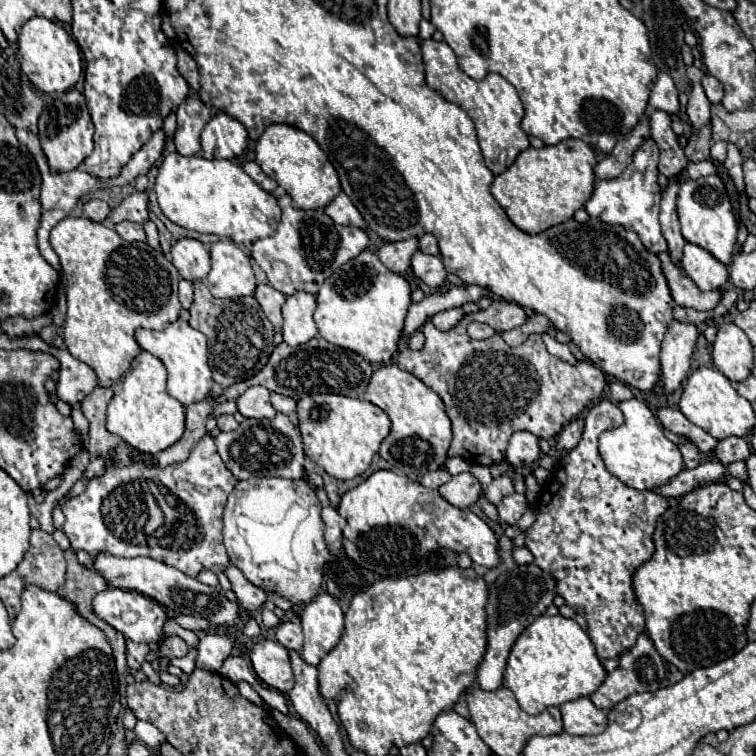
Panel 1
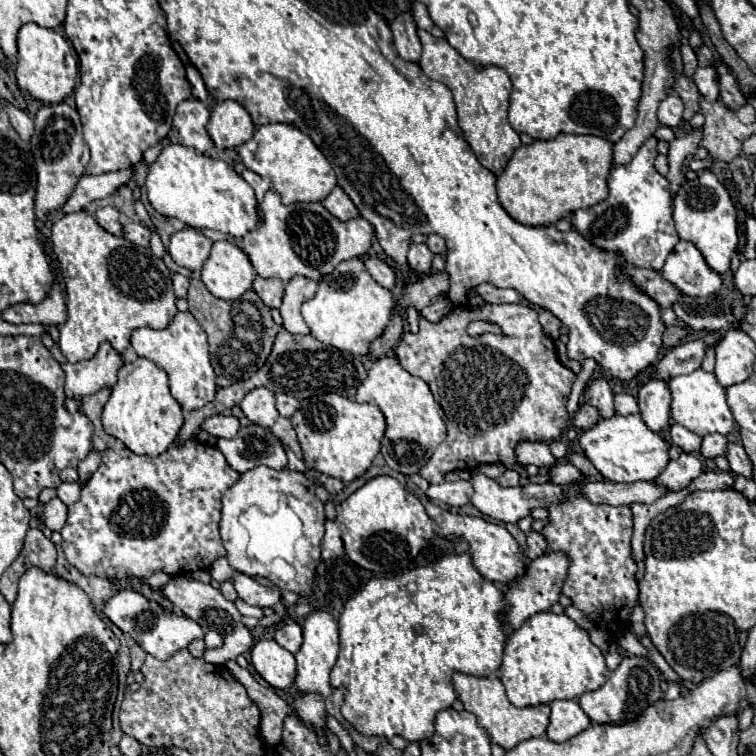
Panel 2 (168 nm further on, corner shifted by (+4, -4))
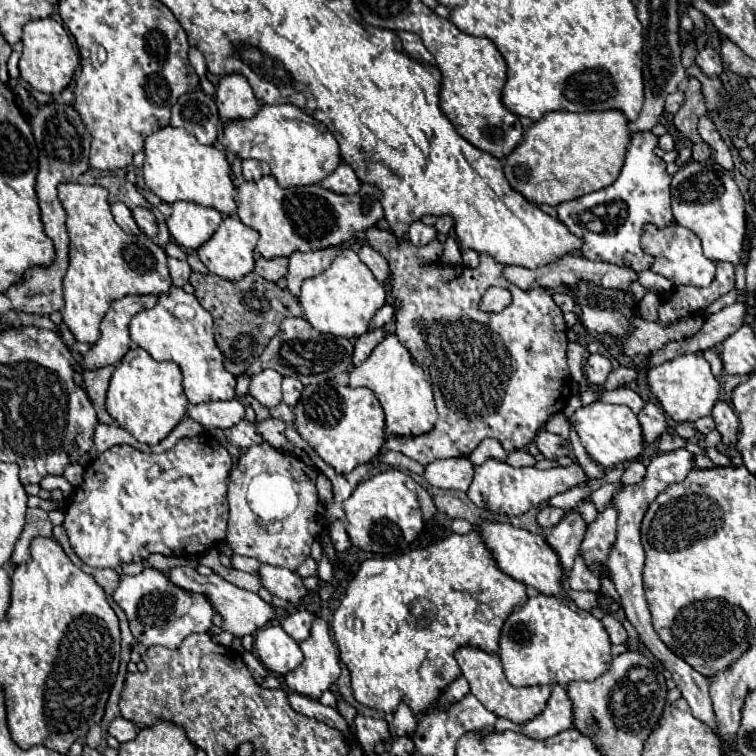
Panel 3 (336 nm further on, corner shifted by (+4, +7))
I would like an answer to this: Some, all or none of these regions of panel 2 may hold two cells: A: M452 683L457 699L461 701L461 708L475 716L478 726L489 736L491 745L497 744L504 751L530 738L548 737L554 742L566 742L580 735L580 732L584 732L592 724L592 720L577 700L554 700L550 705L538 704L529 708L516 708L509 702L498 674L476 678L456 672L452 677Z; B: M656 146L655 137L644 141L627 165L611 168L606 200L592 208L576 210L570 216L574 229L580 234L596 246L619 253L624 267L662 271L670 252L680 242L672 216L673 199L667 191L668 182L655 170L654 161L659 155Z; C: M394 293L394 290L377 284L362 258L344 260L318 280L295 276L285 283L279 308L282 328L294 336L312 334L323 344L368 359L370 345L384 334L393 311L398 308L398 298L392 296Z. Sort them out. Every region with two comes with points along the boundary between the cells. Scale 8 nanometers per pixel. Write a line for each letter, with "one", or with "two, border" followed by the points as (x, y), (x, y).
A: two, border (549, 705), (549, 723), (546, 736)
B: one
C: two, border (318, 280), (315, 292), (300, 308), (301, 315), (310, 333)

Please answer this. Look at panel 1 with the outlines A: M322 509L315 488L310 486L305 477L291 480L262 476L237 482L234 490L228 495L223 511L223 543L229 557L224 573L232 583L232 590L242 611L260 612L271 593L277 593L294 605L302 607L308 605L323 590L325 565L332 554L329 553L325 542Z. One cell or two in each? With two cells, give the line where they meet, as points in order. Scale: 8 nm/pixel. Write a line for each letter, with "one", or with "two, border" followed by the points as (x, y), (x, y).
A: two, border (229, 563), (232, 563), (245, 577), (269, 594)

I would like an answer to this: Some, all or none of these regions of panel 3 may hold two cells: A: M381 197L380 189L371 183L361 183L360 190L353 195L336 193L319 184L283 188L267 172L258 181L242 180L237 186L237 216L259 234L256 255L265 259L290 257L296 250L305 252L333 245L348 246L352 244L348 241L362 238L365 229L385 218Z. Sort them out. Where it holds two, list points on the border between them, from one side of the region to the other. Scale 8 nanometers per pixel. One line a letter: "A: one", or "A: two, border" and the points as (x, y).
A: one

